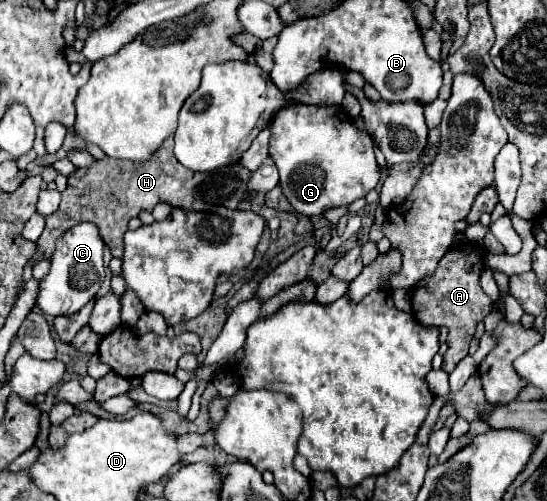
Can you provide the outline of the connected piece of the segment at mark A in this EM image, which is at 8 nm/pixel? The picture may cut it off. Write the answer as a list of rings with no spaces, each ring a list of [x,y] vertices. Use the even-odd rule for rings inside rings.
[[[468,242],[452,246],[444,258],[440,260],[438,268],[432,276],[422,278],[422,282],[416,282],[410,290],[412,300],[412,312],[418,320],[422,320],[426,326],[446,326],[448,328],[448,350],[444,354],[442,370],[452,372],[456,364],[468,356],[470,340],[474,338],[476,324],[484,320],[492,310],[490,296],[484,294],[480,286],[480,272],[484,270],[484,256],[488,250],[482,244]]]

